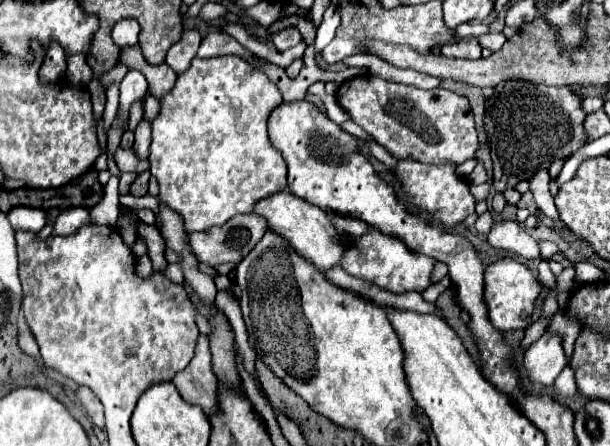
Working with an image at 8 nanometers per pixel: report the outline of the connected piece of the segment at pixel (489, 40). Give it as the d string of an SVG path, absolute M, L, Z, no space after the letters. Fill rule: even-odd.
M488 33L488 35L480 35L478 37L480 47L490 49L490 51L498 51L504 45L504 41L506 41L506 37L502 33Z

